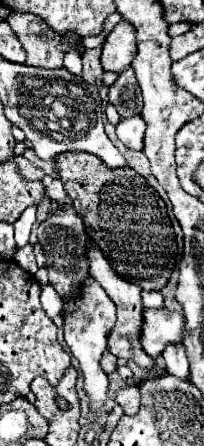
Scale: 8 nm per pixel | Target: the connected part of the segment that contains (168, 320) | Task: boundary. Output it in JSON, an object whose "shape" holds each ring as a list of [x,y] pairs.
{"shape":[[[146,309],[146,325],[142,325],[142,347],[152,357],[160,357],[168,345],[182,345],[186,319],[180,311]]]}

